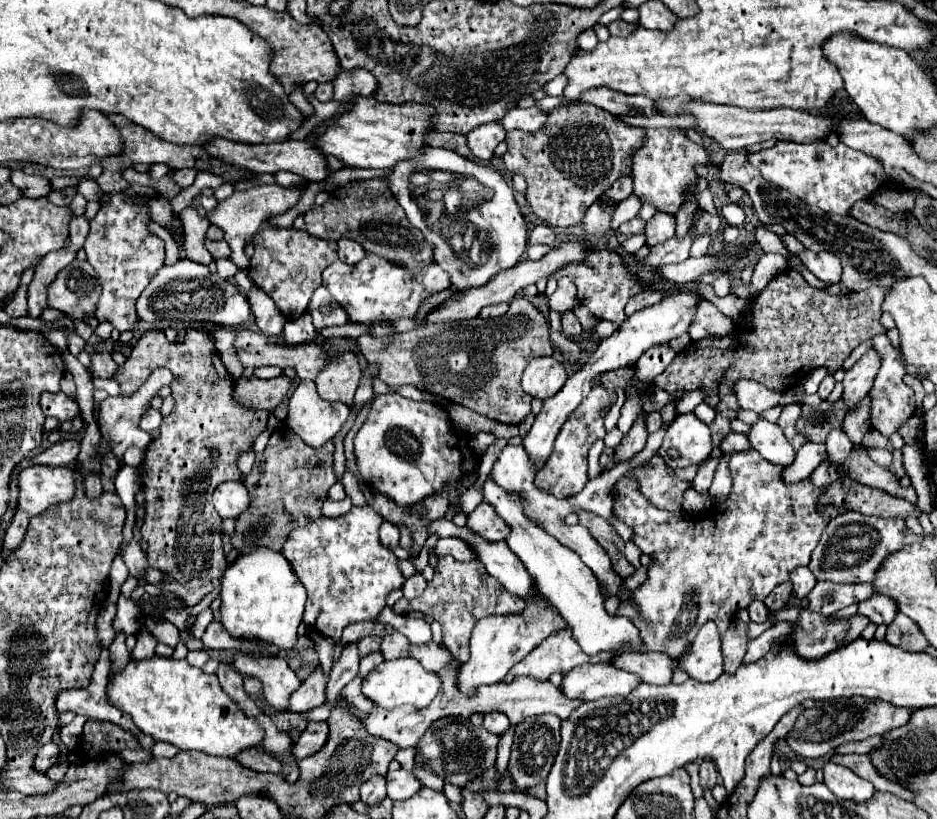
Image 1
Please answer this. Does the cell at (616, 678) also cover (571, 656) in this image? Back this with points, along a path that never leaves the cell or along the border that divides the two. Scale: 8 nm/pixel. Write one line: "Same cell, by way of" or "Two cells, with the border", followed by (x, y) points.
Two cells, with the border (564, 676), (567, 675), (569, 671), (572, 671), (575, 667), (583, 666), (587, 663), (597, 664), (602, 662), (608, 662), (610, 660)

